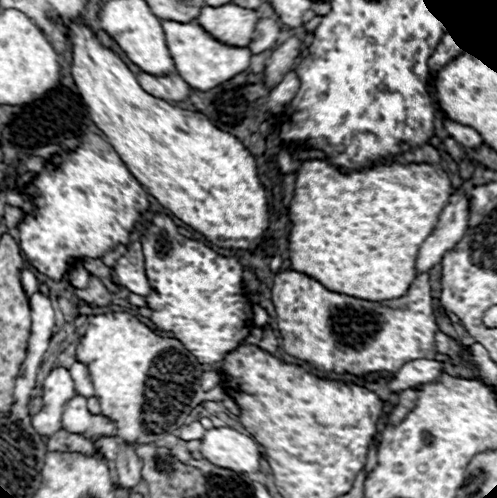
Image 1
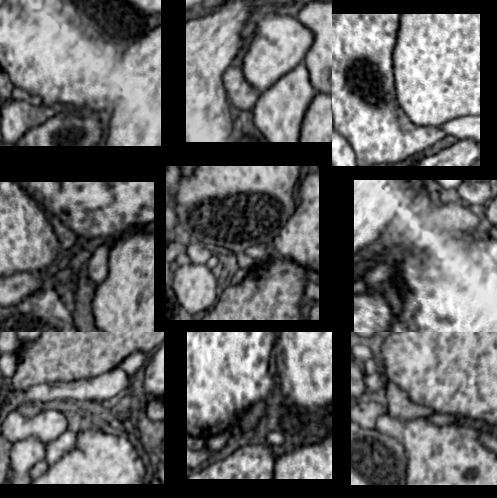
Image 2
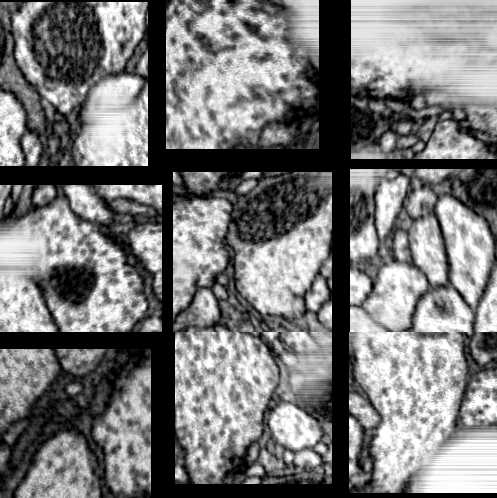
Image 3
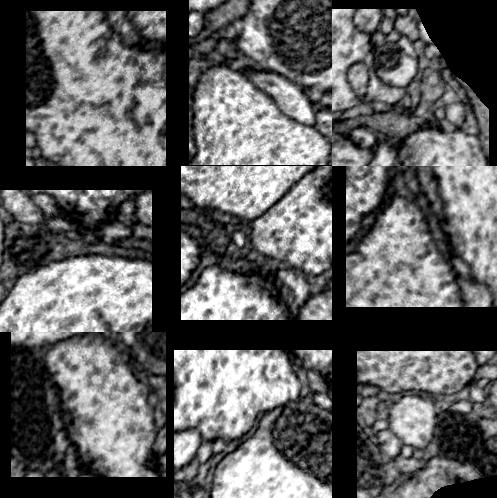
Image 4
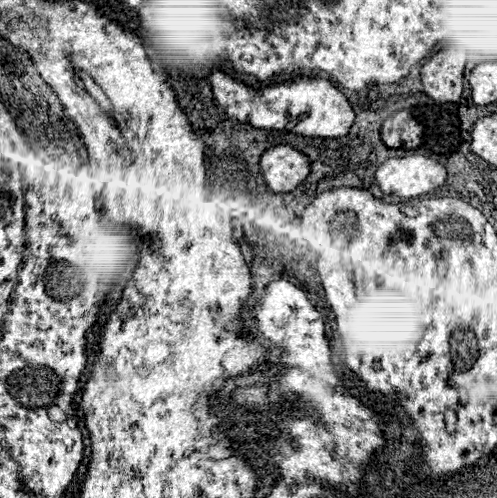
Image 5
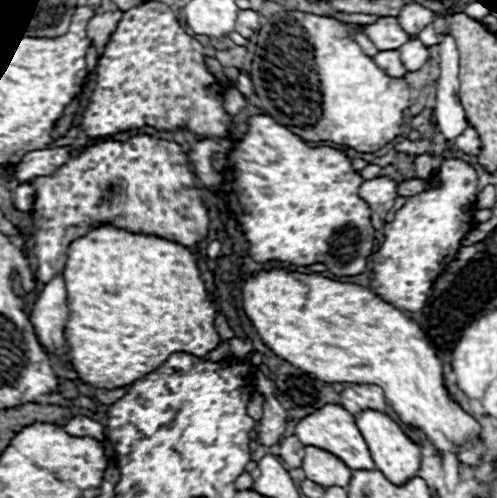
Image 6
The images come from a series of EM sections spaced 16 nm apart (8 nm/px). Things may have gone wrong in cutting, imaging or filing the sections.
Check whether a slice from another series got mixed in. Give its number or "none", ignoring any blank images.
5

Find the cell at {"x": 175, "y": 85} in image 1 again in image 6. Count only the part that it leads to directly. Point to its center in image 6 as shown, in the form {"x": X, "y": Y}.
{"x": 365, "y": 396}

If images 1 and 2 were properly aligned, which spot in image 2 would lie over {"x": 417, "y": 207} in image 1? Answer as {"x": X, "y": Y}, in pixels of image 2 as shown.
{"x": 14, "y": 249}

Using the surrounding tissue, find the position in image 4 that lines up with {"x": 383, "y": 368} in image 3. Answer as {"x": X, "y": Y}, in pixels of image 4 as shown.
{"x": 42, "y": 296}

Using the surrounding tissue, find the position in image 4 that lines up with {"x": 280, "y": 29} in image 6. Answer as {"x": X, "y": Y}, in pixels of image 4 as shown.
{"x": 372, "y": 468}

